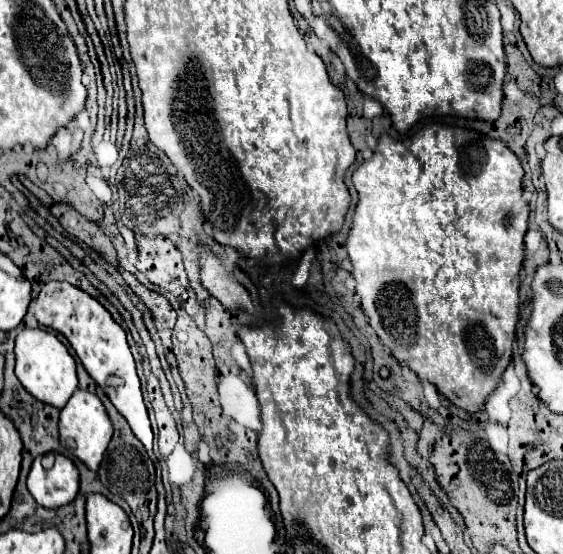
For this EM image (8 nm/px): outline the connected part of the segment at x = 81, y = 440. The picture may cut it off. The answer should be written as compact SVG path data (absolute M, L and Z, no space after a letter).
M76 389L74 395L70 397L70 401L60 411L58 429L60 429L60 441L62 443L66 443L68 439L74 441L74 449L72 449L74 457L78 457L90 471L98 471L98 465L104 459L104 451L106 451L106 447L110 443L110 437L114 433L112 423L106 415L104 405L100 403L100 399L92 393L88 393L88 391Z

